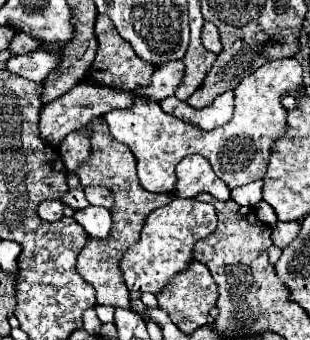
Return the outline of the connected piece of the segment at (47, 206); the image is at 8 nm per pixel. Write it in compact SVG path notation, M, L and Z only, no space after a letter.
M44 200L42 204L38 204L38 216L46 222L60 220L62 210L64 210L64 204L60 200Z

